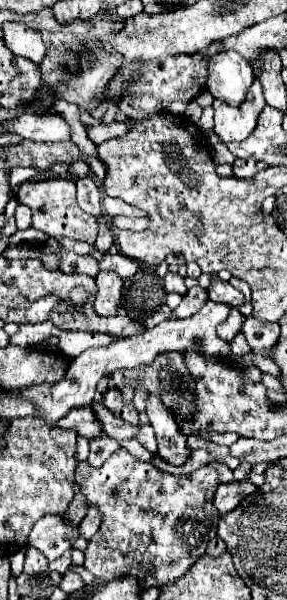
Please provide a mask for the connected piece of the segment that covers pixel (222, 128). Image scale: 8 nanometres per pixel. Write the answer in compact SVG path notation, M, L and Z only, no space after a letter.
M255 70L255 82L251 84L247 98L241 106L229 106L223 100L213 100L213 108L215 108L215 132L219 134L221 142L241 142L245 140L255 124L257 118L261 114L261 110L265 108L265 98L261 94L261 86L259 86L259 78L257 78L257 70Z

